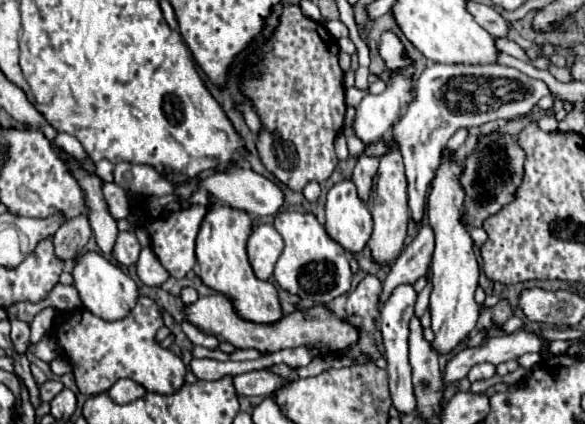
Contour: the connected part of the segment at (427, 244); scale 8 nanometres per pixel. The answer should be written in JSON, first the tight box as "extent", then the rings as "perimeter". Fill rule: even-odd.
{"extent":[381,225,435,303],"perimeter":[[[423,225],[417,237],[401,251],[399,259],[391,265],[391,273],[387,275],[387,281],[383,283],[381,303],[387,301],[387,297],[397,285],[415,283],[421,275],[427,273],[431,257],[433,257],[433,247],[435,247],[433,229],[429,225]]]}

